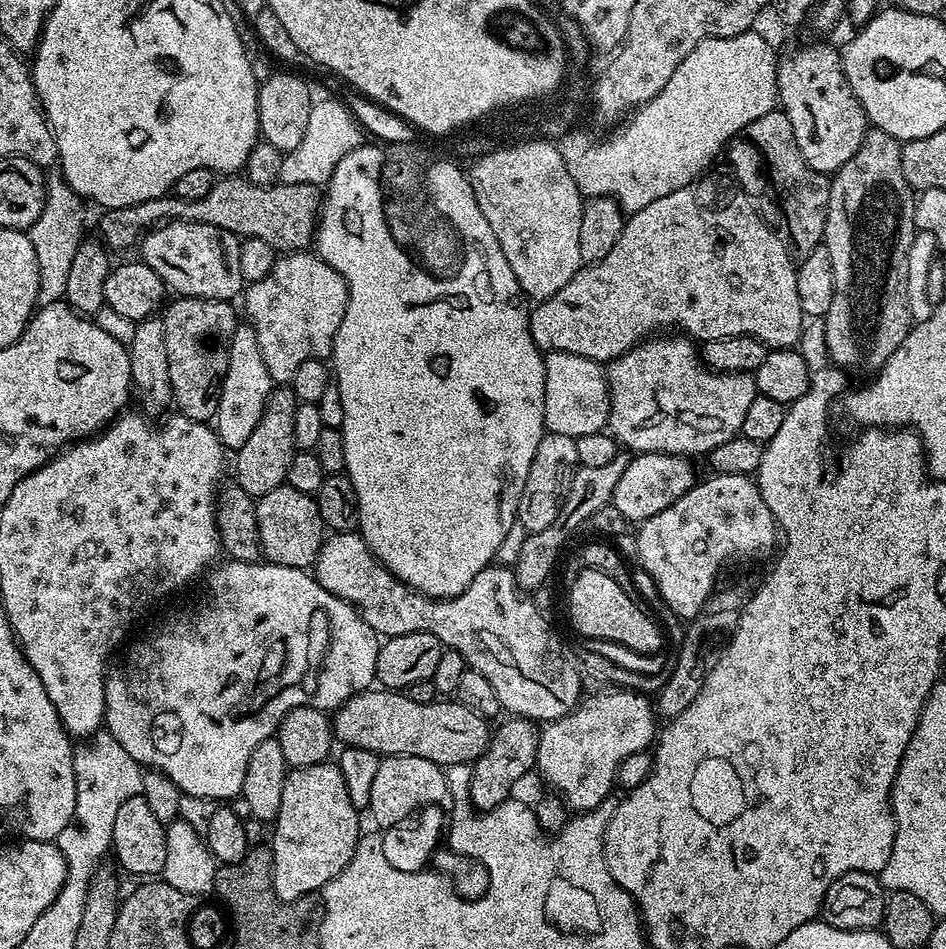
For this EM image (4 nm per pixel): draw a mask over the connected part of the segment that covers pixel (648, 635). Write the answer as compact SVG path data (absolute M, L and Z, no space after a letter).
M586 568L577 573L576 581L568 592L568 616L582 635L592 640L605 640L608 644L621 644L632 652L659 650L660 643L665 643L665 633L647 611L644 613L639 608L641 605L629 589L618 586L618 582L614 582L614 578L606 578L606 574L598 574L598 570Z

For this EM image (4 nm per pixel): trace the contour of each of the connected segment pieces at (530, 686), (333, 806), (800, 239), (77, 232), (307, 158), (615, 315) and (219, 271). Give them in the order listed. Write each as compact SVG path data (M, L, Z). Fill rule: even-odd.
M359 531L337 532L325 539L314 565L316 581L330 594L353 604L362 619L366 621L377 636L401 636L411 632L434 634L445 649L462 654L465 665L474 669L482 678L494 686L494 694L498 694L498 702L505 713L513 717L524 717L535 722L557 720L576 709L582 699L579 670L573 657L564 653L564 644L556 637L548 620L531 604L529 597L522 594L516 585L516 574L511 567L483 568L470 582L470 586L460 596L451 596L448 600L435 600L433 596L424 596L415 592L409 584L404 584L396 575L389 572L376 555L368 549L364 537Z
M325 762L293 768L282 786L282 806L274 821L274 831L270 836L272 850L272 885L283 900L297 900L311 896L324 889L337 874L354 858L354 850L362 835L360 829L361 813L350 802L350 790L346 790L346 778L342 778L335 763Z
M773 110L762 114L762 118L754 118L750 122L751 136L764 148L772 170L771 191L775 198L782 200L782 210L793 217L794 242L800 252L811 252L824 239L828 199L830 198L829 177L825 173L814 170L802 158L802 150L798 150L798 142L794 138L794 126L790 126L790 118L782 110Z
M53 166L45 173L47 198L43 210L34 223L26 230L30 244L37 255L39 286L37 307L59 303L65 294L67 275L70 274L70 265L74 260L77 246L84 238L84 207L83 197L66 182L63 169Z
M320 100L313 103L310 110L310 123L306 125L306 134L295 150L284 153L280 180L286 184L327 185L328 179L346 153L359 148L362 143L362 129L352 109L340 100Z
M665 194L650 202L650 206L631 213L624 221L624 233L614 242L614 250L610 250L606 258L581 267L558 294L539 301L531 309L528 332L541 352L578 354L607 365L637 344L643 344L657 331L656 327L679 329L696 342L753 336L764 341L769 349L799 345L806 317L798 302L797 266L760 264L760 252L768 252L760 240L756 240L756 248L748 248L748 252L756 252L756 256L752 256L756 264L752 264L752 260L748 260L748 264L700 264L700 256L704 256L704 252L700 252L700 236L684 236L684 232L688 232L684 224L660 224L660 216L666 218L668 200L676 198L678 194Z
M170 220L144 233L139 241L139 259L158 278L162 278L165 289L176 291L177 297L193 296L194 298L206 298L207 300L235 301L243 293L246 281L242 278L240 263L240 241L230 230L222 230L213 224L195 224L192 220Z

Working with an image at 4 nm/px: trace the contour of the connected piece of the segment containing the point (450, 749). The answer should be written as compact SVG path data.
M365 690L351 696L341 708L335 709L331 717L332 731L341 745L349 748L370 750L378 757L409 756L410 758L426 758L430 762L447 766L449 764L471 765L488 748L490 737L489 721L466 705L452 698L437 698L430 703L414 702L400 690Z

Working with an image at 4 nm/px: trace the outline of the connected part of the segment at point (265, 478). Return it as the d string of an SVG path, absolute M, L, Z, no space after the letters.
M273 387L268 400L264 403L262 418L258 422L258 426L254 426L254 434L250 434L250 438L246 438L246 442L242 442L242 446L235 449L236 480L234 480L234 484L235 487L241 488L247 496L253 498L265 496L266 494L270 494L270 490L280 487L281 484L287 481L290 462L294 458L296 451L298 451L294 442L294 414L296 413L297 403L298 401L291 387Z

